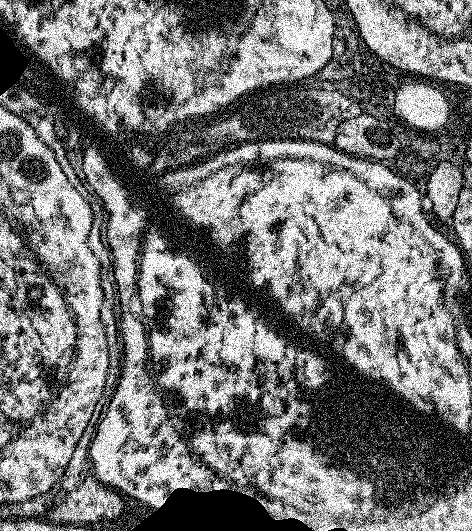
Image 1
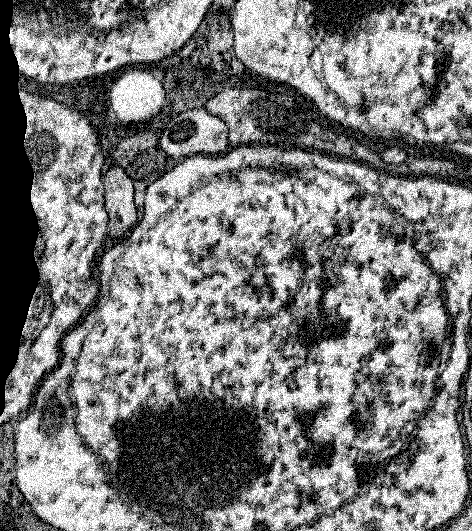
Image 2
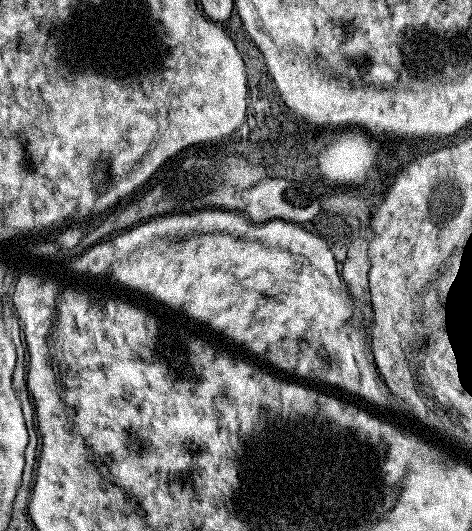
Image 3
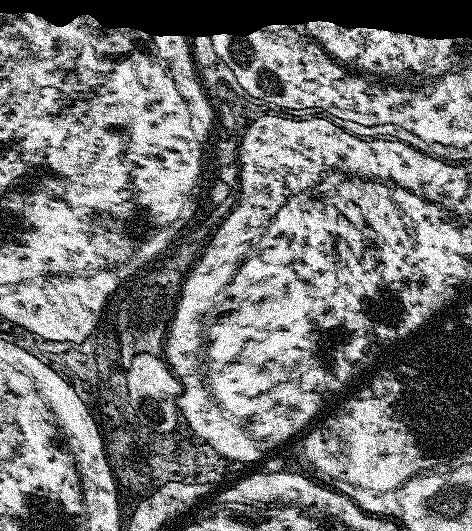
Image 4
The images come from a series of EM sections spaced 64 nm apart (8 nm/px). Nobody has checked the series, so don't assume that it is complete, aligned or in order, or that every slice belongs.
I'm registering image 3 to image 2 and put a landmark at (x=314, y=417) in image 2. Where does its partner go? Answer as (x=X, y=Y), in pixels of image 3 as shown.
(x=183, y=446)

